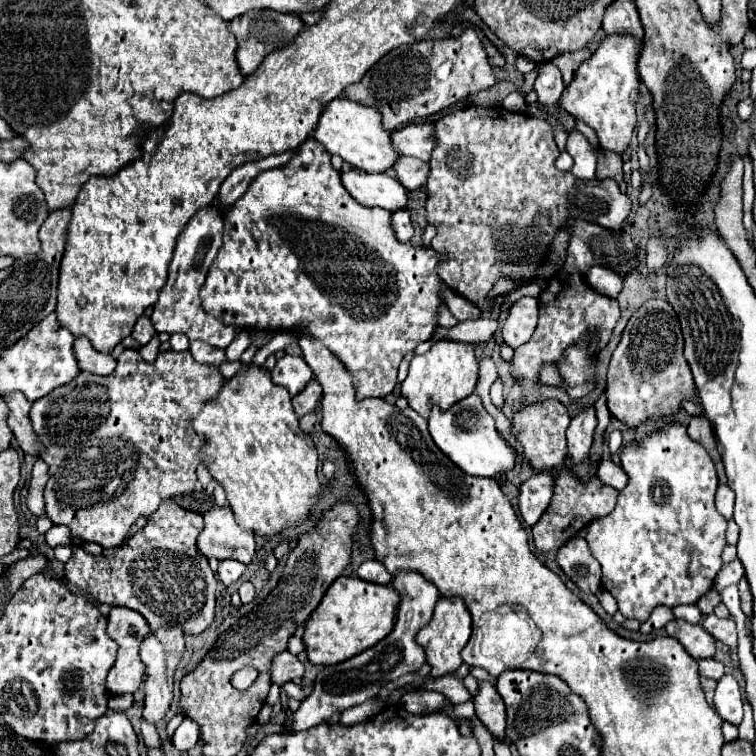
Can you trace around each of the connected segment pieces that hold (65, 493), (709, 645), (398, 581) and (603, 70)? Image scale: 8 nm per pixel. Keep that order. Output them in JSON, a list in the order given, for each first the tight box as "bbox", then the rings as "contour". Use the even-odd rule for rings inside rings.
[{"bbox":[31,349,223,549],"contour":[[[125,349],[111,375],[103,377],[81,371],[71,383],[37,399],[31,407],[31,423],[45,447],[39,457],[49,465],[45,515],[55,525],[69,527],[75,537],[99,543],[103,549],[113,549],[125,541],[131,525],[139,517],[149,519],[163,499],[191,493],[197,485],[197,447],[203,443],[193,431],[191,419],[203,403],[217,395],[221,383],[223,377],[217,367],[197,363],[191,351],[161,351],[153,363],[147,363],[137,351]],[[117,443],[127,443],[137,453],[127,457],[121,449],[117,451]]]},{"bbox":[665,619,715,659],"contour":[[[673,619],[665,625],[665,633],[669,637],[677,639],[693,659],[713,657],[713,653],[715,653],[713,635],[709,635],[701,625],[687,623],[683,619]]]},{"bbox":[295,571,441,731],"contour":[[[399,571],[397,575],[393,575],[391,587],[395,587],[395,591],[401,595],[393,631],[385,639],[381,639],[377,645],[369,647],[367,651],[363,651],[343,663],[329,665],[317,675],[311,695],[307,695],[301,701],[299,709],[295,711],[295,729],[297,731],[307,731],[311,727],[317,727],[323,721],[329,721],[335,713],[343,713],[349,707],[355,707],[355,705],[361,705],[361,703],[373,699],[385,683],[395,681],[401,675],[415,673],[425,663],[425,659],[427,659],[425,649],[421,645],[417,645],[415,635],[421,627],[425,627],[431,621],[435,603],[441,597],[439,589],[429,579],[423,579],[423,575],[419,571]]]},{"bbox":[561,33,643,153],"contour":[[[631,33],[605,35],[595,53],[577,67],[573,81],[561,93],[561,107],[565,107],[575,119],[587,123],[599,137],[599,145],[605,151],[625,153],[633,137],[637,117],[635,103],[639,97],[639,55],[643,53],[643,39]]]}]

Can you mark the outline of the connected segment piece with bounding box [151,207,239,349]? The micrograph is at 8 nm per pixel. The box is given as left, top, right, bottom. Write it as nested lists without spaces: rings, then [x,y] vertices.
[[[205,207],[203,211],[197,211],[195,217],[191,217],[191,223],[185,225],[185,229],[179,233],[173,259],[169,265],[169,279],[165,287],[159,293],[159,299],[153,307],[153,327],[155,331],[167,331],[167,333],[185,333],[191,341],[201,339],[213,347],[225,349],[233,337],[237,335],[237,327],[225,325],[223,321],[215,319],[213,315],[207,315],[199,303],[199,287],[205,281],[207,269],[213,263],[217,249],[221,247],[223,237],[223,215],[211,207]]]

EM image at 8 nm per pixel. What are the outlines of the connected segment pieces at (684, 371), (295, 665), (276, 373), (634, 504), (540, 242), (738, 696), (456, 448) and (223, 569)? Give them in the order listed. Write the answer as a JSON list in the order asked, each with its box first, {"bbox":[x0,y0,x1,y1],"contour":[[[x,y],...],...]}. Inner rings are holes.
[{"bbox":[607,299,695,427],"contour":[[[651,299],[629,319],[623,337],[611,357],[607,373],[607,407],[615,419],[627,427],[637,427],[647,419],[673,417],[681,399],[695,393],[693,375],[683,357],[683,335],[677,313],[667,301]]]},{"bbox":[269,651,303,685],"contour":[[[289,651],[277,653],[275,659],[271,661],[269,675],[273,685],[283,685],[287,681],[293,681],[295,677],[303,677],[303,663]]]},{"bbox":[271,355,313,397],"contour":[[[285,355],[283,359],[277,359],[277,363],[271,371],[271,379],[273,379],[273,383],[285,387],[291,397],[295,397],[313,379],[313,371],[301,357]]]},{"bbox":[585,421,727,623],"contour":[[[661,421],[653,431],[645,435],[643,441],[631,441],[621,449],[621,467],[625,469],[629,481],[623,491],[619,491],[615,509],[595,519],[587,525],[585,541],[593,557],[603,567],[603,587],[617,599],[619,611],[627,619],[639,619],[641,623],[657,605],[683,605],[697,603],[705,595],[717,571],[721,569],[721,553],[725,543],[727,519],[715,509],[717,493],[717,471],[707,453],[707,449],[687,435],[687,425],[671,421]]]},{"bbox":[427,107,631,309],"contour":[[[467,107],[467,109],[457,109],[457,111],[451,111],[447,115],[443,115],[441,119],[435,121],[435,149],[433,149],[433,155],[431,155],[431,175],[427,179],[427,223],[435,227],[435,237],[431,241],[431,247],[441,255],[439,259],[439,277],[453,289],[457,291],[461,297],[465,297],[467,301],[475,303],[479,309],[489,309],[491,307],[491,301],[487,301],[487,293],[489,289],[493,287],[493,283],[501,277],[501,275],[511,275],[511,277],[531,277],[537,269],[537,265],[543,261],[543,255],[549,247],[549,243],[553,241],[553,235],[555,231],[559,231],[563,219],[567,217],[577,217],[577,219],[587,219],[591,223],[599,223],[601,227],[605,229],[613,229],[613,231],[621,231],[623,227],[623,221],[627,219],[629,211],[631,211],[631,199],[619,191],[617,183],[613,179],[593,179],[593,181],[579,181],[575,179],[571,173],[565,173],[565,171],[559,171],[555,167],[555,157],[559,155],[559,149],[557,149],[557,143],[555,143],[555,137],[553,137],[553,131],[551,127],[539,119],[539,117],[533,117],[529,113],[513,113],[513,111],[505,111],[503,107]]]},{"bbox":[715,675,743,727],"contour":[[[723,675],[715,689],[715,709],[723,721],[739,727],[743,721],[743,693],[733,675]]]},{"bbox":[429,393,515,477],"contour":[[[475,393],[451,405],[447,411],[441,411],[437,405],[433,405],[429,415],[429,433],[435,445],[467,475],[497,477],[515,465],[515,451],[507,445],[507,441],[501,439],[495,421],[483,409],[481,399]]]},{"bbox":[219,559,245,585],"contour":[[[225,559],[225,561],[219,561],[219,581],[223,585],[231,585],[235,581],[241,579],[241,575],[245,573],[245,565],[239,563],[239,561],[233,561],[233,559]]]}]

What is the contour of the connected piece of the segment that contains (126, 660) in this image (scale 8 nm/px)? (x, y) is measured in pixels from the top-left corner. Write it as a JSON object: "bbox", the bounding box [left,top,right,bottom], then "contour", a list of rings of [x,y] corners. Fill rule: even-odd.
{"bbox":[105,607,151,695],"contour":[[[111,607],[109,617],[107,617],[107,635],[119,645],[115,665],[107,673],[107,681],[105,681],[107,691],[111,695],[135,693],[141,687],[143,677],[145,677],[145,663],[141,661],[139,645],[141,645],[143,639],[147,639],[147,635],[151,635],[151,629],[147,625],[147,619],[141,613],[129,609],[129,607]]]}

